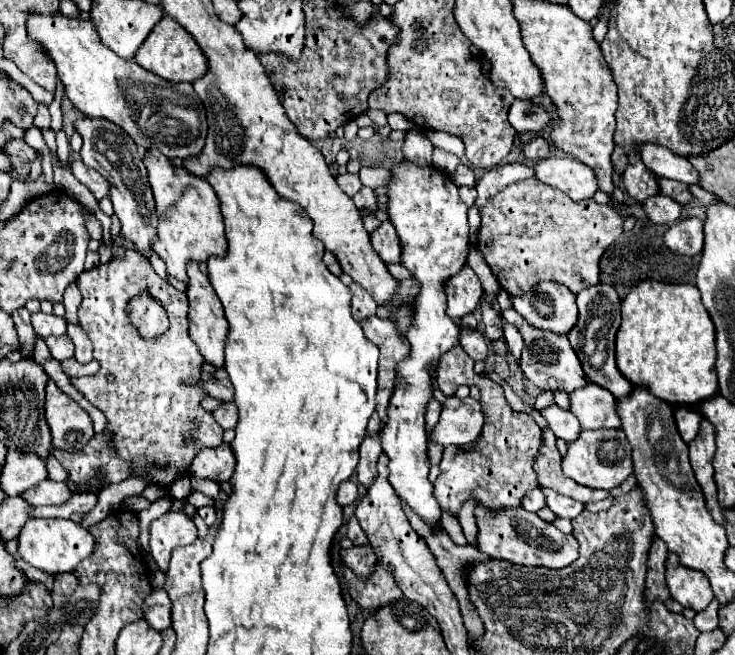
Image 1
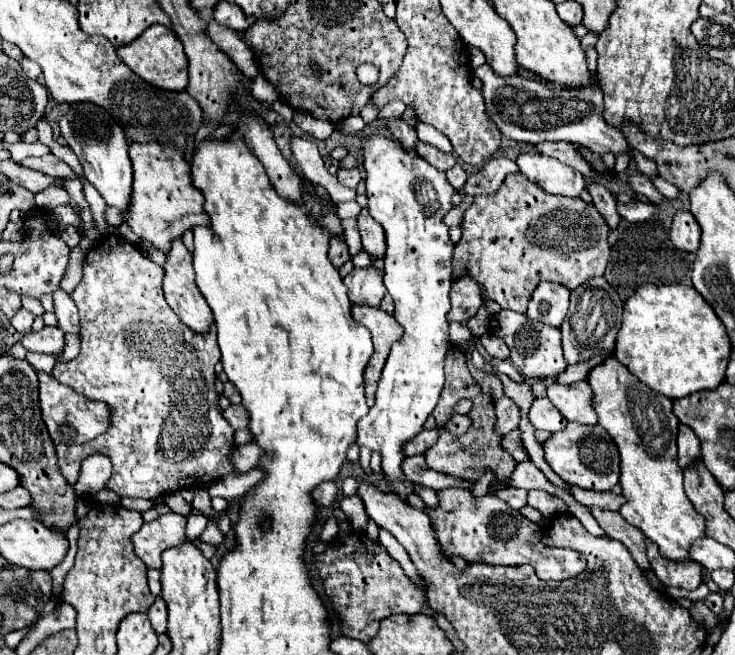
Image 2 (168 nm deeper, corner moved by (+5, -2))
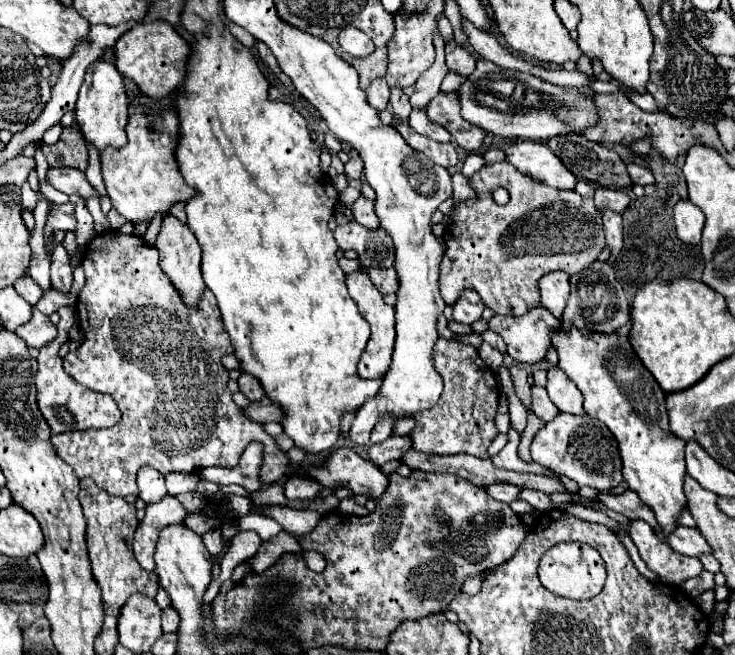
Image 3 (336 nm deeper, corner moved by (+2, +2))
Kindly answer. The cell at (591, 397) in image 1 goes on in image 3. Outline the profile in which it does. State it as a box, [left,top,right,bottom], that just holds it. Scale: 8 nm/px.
[546,368,584,416]

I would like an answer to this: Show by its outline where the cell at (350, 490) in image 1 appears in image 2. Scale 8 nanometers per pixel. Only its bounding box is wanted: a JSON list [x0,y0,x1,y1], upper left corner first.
[313,482,341,506]

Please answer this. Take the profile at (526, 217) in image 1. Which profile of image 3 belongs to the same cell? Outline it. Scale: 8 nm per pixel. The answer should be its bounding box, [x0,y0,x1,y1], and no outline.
[440,162,604,316]

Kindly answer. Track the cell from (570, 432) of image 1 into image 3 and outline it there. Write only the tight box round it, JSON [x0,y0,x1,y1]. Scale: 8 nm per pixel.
[532,386,558,422]

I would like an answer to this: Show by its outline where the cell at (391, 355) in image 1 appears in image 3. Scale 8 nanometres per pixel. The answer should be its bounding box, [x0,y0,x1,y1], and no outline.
[346,268,396,378]

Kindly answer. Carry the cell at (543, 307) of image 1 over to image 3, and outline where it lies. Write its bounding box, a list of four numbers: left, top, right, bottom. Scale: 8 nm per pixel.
[540,270,570,318]

